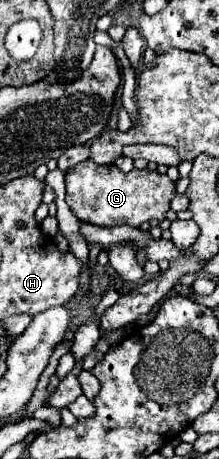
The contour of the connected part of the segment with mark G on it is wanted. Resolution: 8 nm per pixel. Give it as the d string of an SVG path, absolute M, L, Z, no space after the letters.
M85 160L67 172L65 190L65 202L79 220L89 220L89 224L97 226L127 224L139 228L143 222L167 218L169 202L175 196L175 182L159 172L133 168L125 174L115 164L99 166L93 160Z

